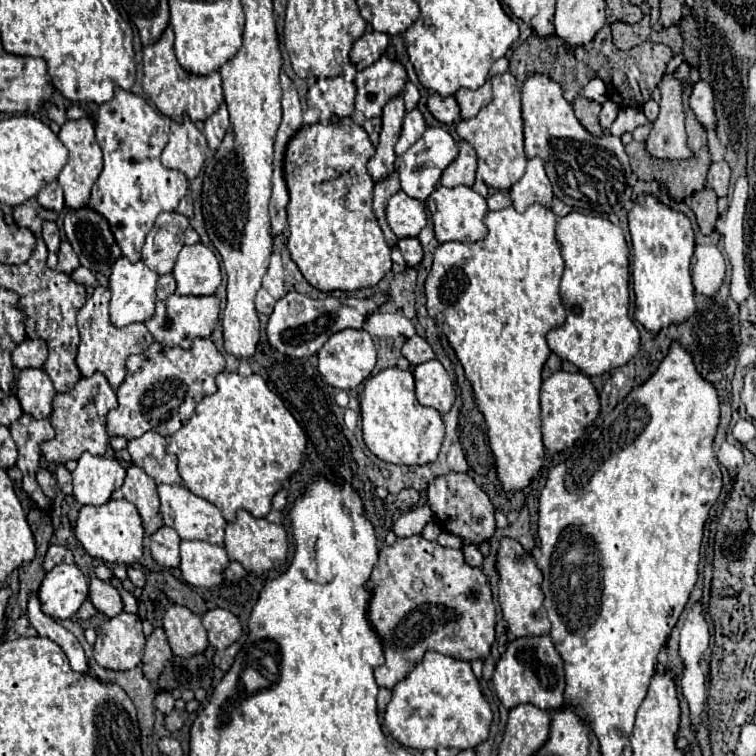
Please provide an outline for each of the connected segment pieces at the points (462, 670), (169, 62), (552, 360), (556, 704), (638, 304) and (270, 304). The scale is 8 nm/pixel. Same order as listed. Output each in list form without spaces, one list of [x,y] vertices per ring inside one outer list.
[[[429,651],[423,661],[393,687],[393,699],[385,709],[383,721],[403,747],[417,751],[439,747],[473,749],[487,739],[493,713],[467,661]]]
[[[167,25],[167,29],[163,31],[157,43],[147,45],[143,49],[143,91],[163,115],[175,121],[179,121],[185,111],[189,111],[191,121],[205,121],[223,103],[221,77],[217,71],[209,75],[193,75],[193,73],[187,73],[179,65],[175,51],[173,51],[173,27],[171,25]]]
[[[551,353],[549,359],[545,361],[545,367],[543,367],[543,379],[547,379],[549,375],[553,375],[559,369],[561,369],[561,359],[555,353]]]
[[[535,637],[535,639],[515,639],[507,645],[507,651],[501,655],[495,673],[493,687],[505,709],[513,709],[523,703],[531,703],[543,711],[559,709],[563,705],[563,661],[555,651],[551,637]]]
[[[637,197],[629,211],[629,229],[633,241],[633,291],[635,319],[657,335],[673,323],[685,323],[695,313],[695,291],[691,283],[691,257],[695,251],[693,229],[683,213],[677,213],[655,197]]]
[[[265,287],[259,289],[259,293],[257,293],[257,297],[255,297],[255,307],[257,307],[259,313],[271,315],[271,311],[273,311],[273,307],[275,307],[275,299],[273,299],[273,295],[271,295]]]

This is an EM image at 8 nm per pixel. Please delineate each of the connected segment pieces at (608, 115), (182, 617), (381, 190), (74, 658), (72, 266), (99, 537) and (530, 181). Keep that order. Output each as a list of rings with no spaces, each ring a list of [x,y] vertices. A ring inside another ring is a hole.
[[[607,99],[607,103],[605,103],[603,109],[601,109],[601,115],[599,115],[601,127],[603,127],[605,131],[609,131],[609,127],[613,125],[613,121],[615,121],[615,117],[617,117],[617,113],[619,113],[619,107],[617,107],[611,99]]]
[[[171,605],[165,611],[163,629],[167,633],[171,651],[179,657],[203,653],[207,647],[207,633],[201,623],[201,615],[183,605]]]
[[[391,171],[389,175],[385,175],[381,181],[375,183],[375,201],[373,201],[373,213],[385,233],[385,239],[389,245],[395,245],[397,243],[397,237],[393,235],[393,231],[389,229],[387,221],[385,221],[385,207],[387,207],[387,201],[391,195],[395,195],[399,191],[399,177],[397,177],[397,171]]]
[[[35,593],[29,595],[27,617],[29,617],[31,625],[37,629],[37,633],[41,637],[47,637],[47,639],[55,641],[65,651],[65,655],[69,657],[71,669],[75,669],[75,671],[87,671],[89,669],[85,653],[83,653],[79,641],[63,625],[59,625],[55,619],[51,619],[49,615],[45,615],[41,611],[41,603],[39,603],[39,597]]]
[[[67,239],[61,241],[61,247],[59,247],[57,255],[59,255],[59,263],[57,263],[57,269],[55,269],[55,271],[73,273],[73,271],[81,265],[79,259],[77,259],[77,255],[75,255],[75,251],[71,249],[71,243],[69,243]]]
[[[111,499],[99,507],[83,505],[75,525],[75,535],[91,557],[97,557],[109,565],[131,565],[143,555],[143,521],[137,507],[125,499]]]
[[[533,157],[527,161],[525,175],[511,187],[513,207],[517,211],[525,211],[533,203],[549,207],[551,199],[553,199],[553,189],[545,173],[545,163],[541,157]]]

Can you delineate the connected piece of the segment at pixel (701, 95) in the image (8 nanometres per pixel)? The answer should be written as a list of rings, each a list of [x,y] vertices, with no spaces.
[[[697,81],[697,83],[693,85],[693,93],[691,93],[689,105],[691,105],[693,113],[697,115],[697,121],[699,121],[707,131],[709,131],[709,129],[717,129],[713,91],[711,91],[709,83]]]

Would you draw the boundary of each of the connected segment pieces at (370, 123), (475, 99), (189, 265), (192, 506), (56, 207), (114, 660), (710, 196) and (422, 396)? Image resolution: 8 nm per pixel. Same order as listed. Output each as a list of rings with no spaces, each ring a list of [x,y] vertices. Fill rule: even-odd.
[[[381,117],[367,119],[367,121],[365,121],[365,125],[363,125],[363,129],[367,131],[367,135],[369,135],[371,143],[373,143],[373,145],[377,145],[377,141],[379,141],[379,131],[381,131]]]
[[[487,81],[483,87],[471,91],[471,89],[459,89],[455,93],[455,99],[461,109],[461,119],[471,119],[479,113],[481,107],[485,107],[491,101],[491,83]]]
[[[197,243],[197,245],[191,245],[191,247],[185,245],[181,249],[177,263],[175,263],[175,269],[173,269],[173,275],[175,275],[175,281],[177,281],[177,291],[175,291],[177,295],[213,295],[215,289],[221,283],[219,261],[213,255],[213,251],[209,247],[205,247],[203,243]]]
[[[157,485],[157,493],[161,499],[161,515],[163,515],[165,525],[175,529],[181,539],[201,539],[215,545],[223,545],[225,519],[213,503],[193,495],[183,485]]]
[[[57,181],[47,183],[47,185],[39,191],[37,201],[39,201],[41,207],[45,207],[45,209],[53,209],[53,211],[57,211],[57,213],[63,211],[63,207],[65,207],[65,203],[63,203],[63,189],[59,187]]]
[[[123,611],[97,629],[93,657],[105,669],[125,671],[141,663],[143,647],[145,635],[141,631],[141,619]]]
[[[703,189],[699,193],[695,193],[691,199],[691,209],[697,217],[699,229],[703,235],[711,235],[715,229],[715,221],[719,217],[717,213],[717,195],[711,189]]]
[[[437,359],[417,365],[413,371],[413,377],[415,377],[417,401],[421,405],[433,407],[441,415],[453,407],[453,403],[455,403],[453,381]]]

